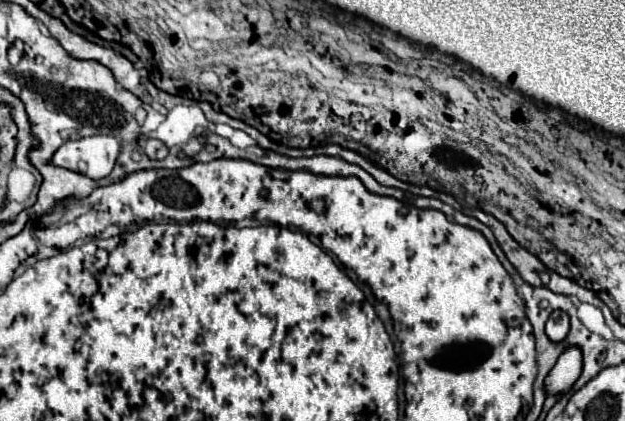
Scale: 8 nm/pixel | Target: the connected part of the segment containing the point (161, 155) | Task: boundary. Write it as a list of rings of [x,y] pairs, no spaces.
[[[148,138],[147,143],[145,143],[145,152],[150,159],[161,160],[164,159],[168,153],[169,149],[165,144],[158,139]]]

